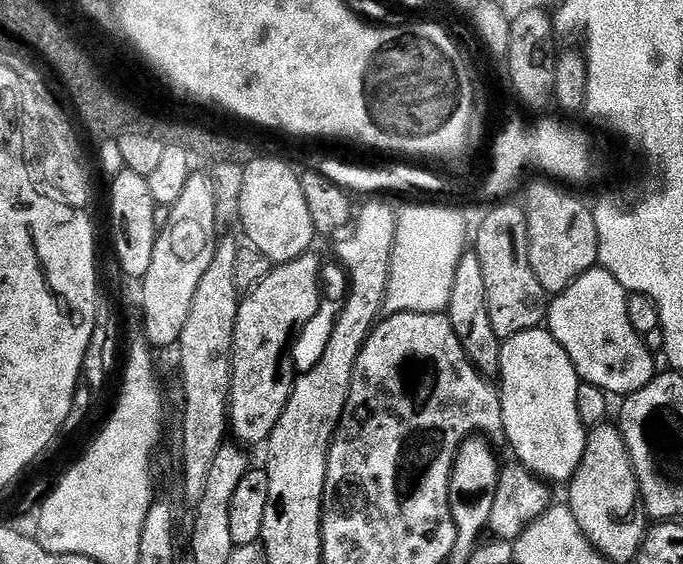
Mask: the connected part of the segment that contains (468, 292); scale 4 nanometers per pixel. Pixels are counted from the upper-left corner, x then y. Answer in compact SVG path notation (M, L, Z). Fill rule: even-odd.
M465 251L458 264L454 276L454 290L450 294L450 302L446 309L448 321L454 326L454 334L458 334L458 342L462 342L462 350L468 360L480 371L480 375L489 382L499 381L502 366L501 340L494 334L494 326L490 326L490 306L486 302L486 281L482 275L482 262L478 262L475 251Z

